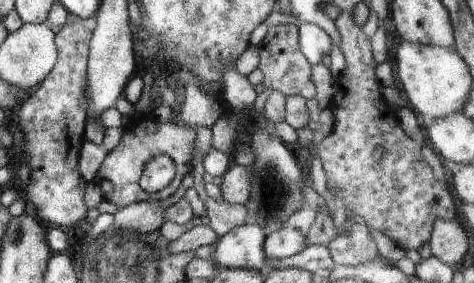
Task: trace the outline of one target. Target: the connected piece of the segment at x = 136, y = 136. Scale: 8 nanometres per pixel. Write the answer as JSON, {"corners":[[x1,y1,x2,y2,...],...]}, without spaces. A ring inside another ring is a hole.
{"corners":[[145,118,145,120,129,119,125,128,121,142,111,150,101,164,101,168,92,182,102,190,103,201,113,202,118,208,127,207,135,202,142,201,163,201,172,196,180,188,182,180,192,171,192,158,196,141,196,128,191,126,181,126,176,123,161,122,156,118],[158,155,167,155,175,164,176,174,173,181,167,188,154,194,147,194,139,186,139,178,143,172,143,166,147,164,149,158]]}

